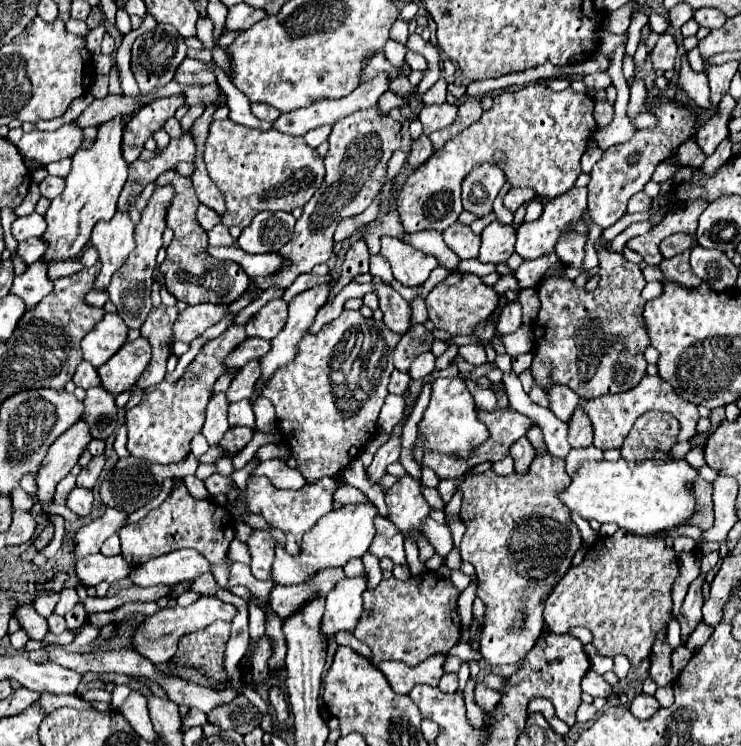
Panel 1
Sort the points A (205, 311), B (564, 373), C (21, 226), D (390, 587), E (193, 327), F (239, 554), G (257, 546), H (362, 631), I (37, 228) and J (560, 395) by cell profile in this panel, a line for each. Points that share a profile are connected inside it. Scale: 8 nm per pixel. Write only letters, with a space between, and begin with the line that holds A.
A E
B
C I
D H
F
G
J

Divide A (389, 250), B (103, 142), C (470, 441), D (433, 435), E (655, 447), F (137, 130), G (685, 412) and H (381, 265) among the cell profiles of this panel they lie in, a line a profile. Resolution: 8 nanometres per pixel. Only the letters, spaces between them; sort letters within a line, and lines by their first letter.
A
B
C D
E
F
G
H

